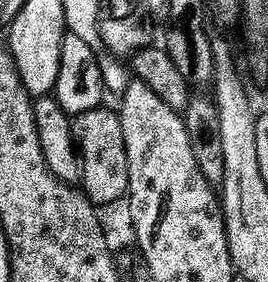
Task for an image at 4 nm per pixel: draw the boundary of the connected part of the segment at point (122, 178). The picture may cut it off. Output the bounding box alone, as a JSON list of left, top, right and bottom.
[71,107,129,206]

